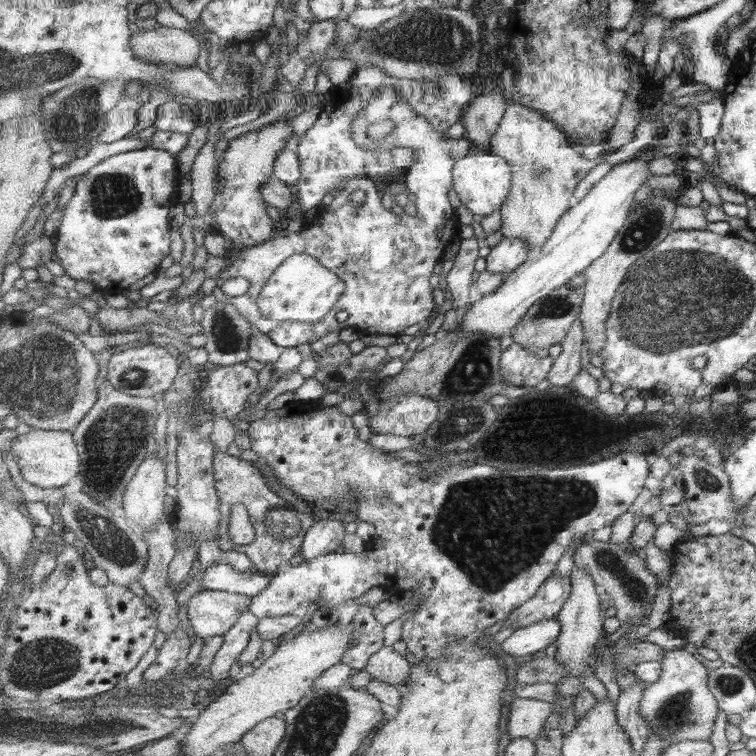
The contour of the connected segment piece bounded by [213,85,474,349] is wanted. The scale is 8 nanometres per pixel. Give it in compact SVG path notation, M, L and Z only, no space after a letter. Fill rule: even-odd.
M391 85L379 88L375 97L369 99L369 103L359 111L351 127L351 138L367 150L393 150L395 146L415 150L415 164L407 170L404 184L415 195L416 215L405 213L399 216L399 212L393 212L391 208L387 208L387 204L383 204L383 192L379 192L379 184L372 184L371 179L354 180L334 195L331 204L310 227L291 232L289 236L275 236L273 240L241 250L233 264L222 270L215 280L213 294L216 302L235 305L254 328L284 349L313 344L329 332L342 328L365 330L367 334L397 336L403 334L409 326L427 323L427 318L434 315L437 308L433 300L431 276L437 262L442 260L449 247L449 242L459 234L460 223L449 200L449 192L454 189L455 163L469 155L474 144L465 136L458 139L443 137L433 129L431 121L419 115L413 105ZM385 120L393 120L393 131L381 140L373 139L372 129ZM353 190L367 192L367 202L359 208L349 204L349 194ZM304 252L314 256L345 281L344 295L334 306L334 310L317 324L279 322L267 318L258 304L263 287L267 286L271 275L291 255ZM235 276L245 276L251 282L251 290L247 294L235 297L221 290L223 284ZM341 310L348 312L348 319L343 322L337 320L337 314Z

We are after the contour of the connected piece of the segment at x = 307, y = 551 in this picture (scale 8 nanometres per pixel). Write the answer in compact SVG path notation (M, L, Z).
M318 520L305 535L300 554L311 560L324 554L335 554L345 540L345 523L337 520Z

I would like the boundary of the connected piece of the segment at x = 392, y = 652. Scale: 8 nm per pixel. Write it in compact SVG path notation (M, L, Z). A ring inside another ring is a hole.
M384 645L371 655L366 672L380 682L399 687L405 686L411 677L411 662L392 646Z

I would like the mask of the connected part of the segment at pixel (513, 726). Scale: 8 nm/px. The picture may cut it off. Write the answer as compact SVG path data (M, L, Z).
M517 697L509 704L507 732L511 739L528 738L535 741L545 730L551 714L551 703Z

